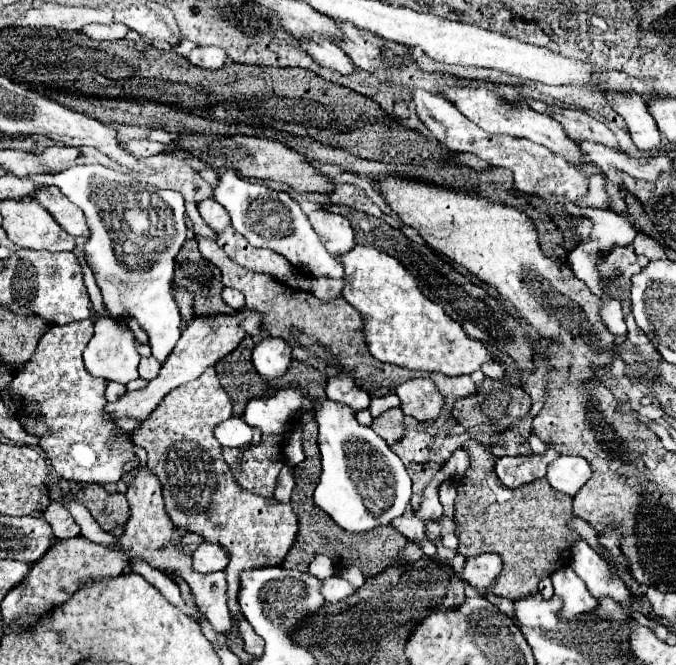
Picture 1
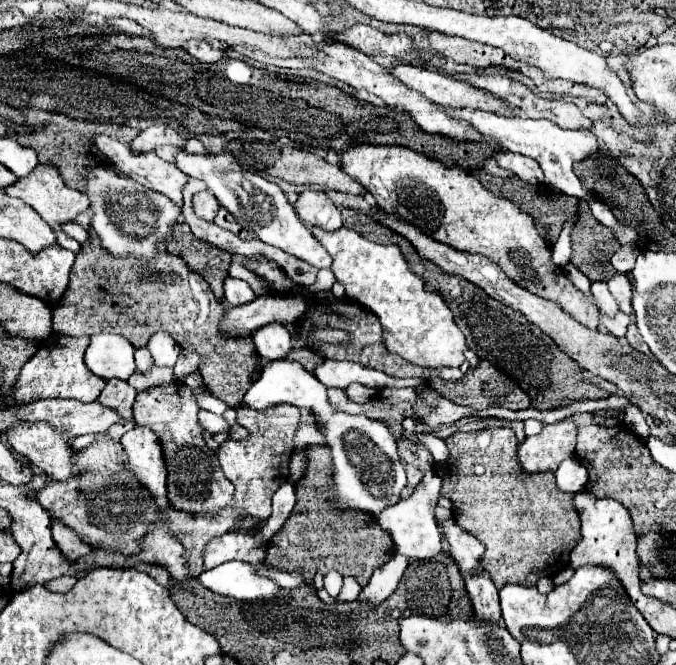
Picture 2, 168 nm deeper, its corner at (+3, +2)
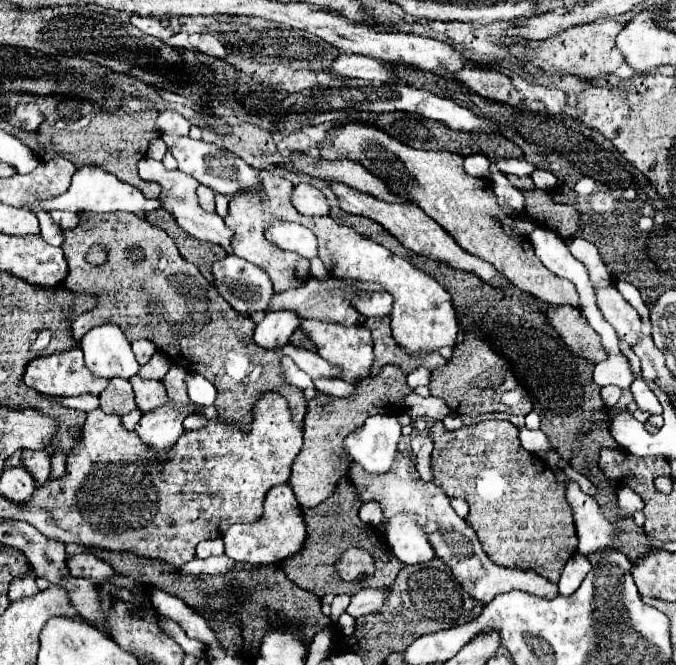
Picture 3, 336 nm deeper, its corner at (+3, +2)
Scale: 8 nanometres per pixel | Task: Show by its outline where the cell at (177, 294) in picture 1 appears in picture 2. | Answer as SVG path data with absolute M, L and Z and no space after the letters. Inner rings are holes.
M90 232L90 240L76 254L64 298L52 306L52 328L68 336L114 332L126 336L136 348L144 346L158 328L166 328L182 348L194 348L202 354L200 374L210 392L222 402L238 406L244 392L258 378L256 368L260 368L260 360L256 358L252 338L222 340L216 330L222 314L224 306L204 278L190 272L178 256L160 252L152 264L136 264L132 258L118 260L108 256Z

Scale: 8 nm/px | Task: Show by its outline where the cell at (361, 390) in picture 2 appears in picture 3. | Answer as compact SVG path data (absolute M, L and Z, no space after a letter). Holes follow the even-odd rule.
M314 378L314 386L330 396L350 396L356 386L346 384L342 378Z

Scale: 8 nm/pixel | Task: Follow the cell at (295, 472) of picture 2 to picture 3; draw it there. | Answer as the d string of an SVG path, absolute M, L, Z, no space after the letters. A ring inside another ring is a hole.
M384 366L376 376L364 378L356 386L356 392L348 398L330 398L328 402L320 402L312 398L308 402L308 412L304 418L304 446L294 460L292 476L288 482L296 494L296 500L304 508L314 508L316 504L326 500L336 490L340 478L346 476L348 472L350 456L348 452L344 452L344 444L342 444L344 436L360 428L368 416L374 414L400 416L406 410L404 396L412 392L414 390L408 388L406 384L406 374L400 372L400 368Z

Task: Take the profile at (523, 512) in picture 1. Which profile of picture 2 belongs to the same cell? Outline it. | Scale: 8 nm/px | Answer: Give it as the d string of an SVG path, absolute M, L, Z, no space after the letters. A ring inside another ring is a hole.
M486 428L486 430L478 430L478 432L456 432L454 436L450 436L446 440L448 448L450 448L450 458L442 464L434 464L434 470L436 474L442 478L442 496L446 496L448 500L452 500L452 512L454 512L454 520L456 524L460 524L460 528L466 528L466 532L470 532L472 536L476 536L484 546L486 546L486 552L480 560L482 568L488 570L494 578L494 584L496 588L504 588L506 584L520 584L520 586L534 586L538 578L554 578L560 570L568 568L570 566L570 552L572 552L572 512L576 510L572 506L572 500L574 500L574 494L570 492L560 492L556 488L556 482L554 482L554 474L552 472L546 472L546 474L524 474L518 460L516 460L516 452L518 452L518 444L516 444L516 436L514 436L514 430L510 428Z

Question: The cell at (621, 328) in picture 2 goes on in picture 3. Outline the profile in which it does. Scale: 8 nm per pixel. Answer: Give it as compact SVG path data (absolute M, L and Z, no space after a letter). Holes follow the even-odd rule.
M612 284L596 290L596 296L598 308L602 310L604 318L614 326L616 334L630 346L634 346L642 336L642 320L638 312L624 300L624 296Z

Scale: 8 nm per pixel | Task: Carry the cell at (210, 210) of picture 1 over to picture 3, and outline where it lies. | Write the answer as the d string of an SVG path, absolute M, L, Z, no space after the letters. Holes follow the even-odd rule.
M198 186L196 188L196 194L198 194L198 202L200 206L206 210L206 212L214 212L214 192L208 188L208 186Z

